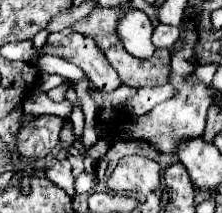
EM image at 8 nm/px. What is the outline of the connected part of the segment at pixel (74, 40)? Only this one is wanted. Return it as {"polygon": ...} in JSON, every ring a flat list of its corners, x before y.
{"polygon":[[71,28,51,32,41,48,41,54,53,54,77,64,89,76,91,84,103,92,113,92,121,86,119,74,111,68,95,42,83,34,73,32]]}

